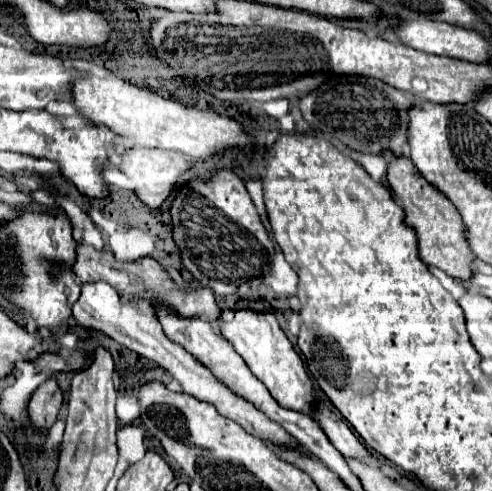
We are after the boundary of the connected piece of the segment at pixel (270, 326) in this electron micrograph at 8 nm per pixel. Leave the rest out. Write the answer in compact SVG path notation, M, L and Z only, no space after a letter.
M236 311L232 323L222 323L220 327L224 339L228 339L236 353L244 359L248 369L266 385L270 395L284 407L296 409L298 413L312 415L312 405L318 405L318 397L314 395L314 385L308 373L304 371L304 363L284 331L278 325L278 319L272 313L256 313L256 311Z

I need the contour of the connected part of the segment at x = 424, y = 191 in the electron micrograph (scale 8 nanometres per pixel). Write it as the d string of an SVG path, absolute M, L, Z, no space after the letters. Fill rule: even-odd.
M382 151L382 159L388 163L388 183L404 205L404 225L416 231L420 259L442 269L450 277L468 279L472 273L474 255L464 239L464 223L456 207L448 201L448 197L442 197L442 193L430 181L426 181L424 175L414 171L408 157L396 157L392 151Z

